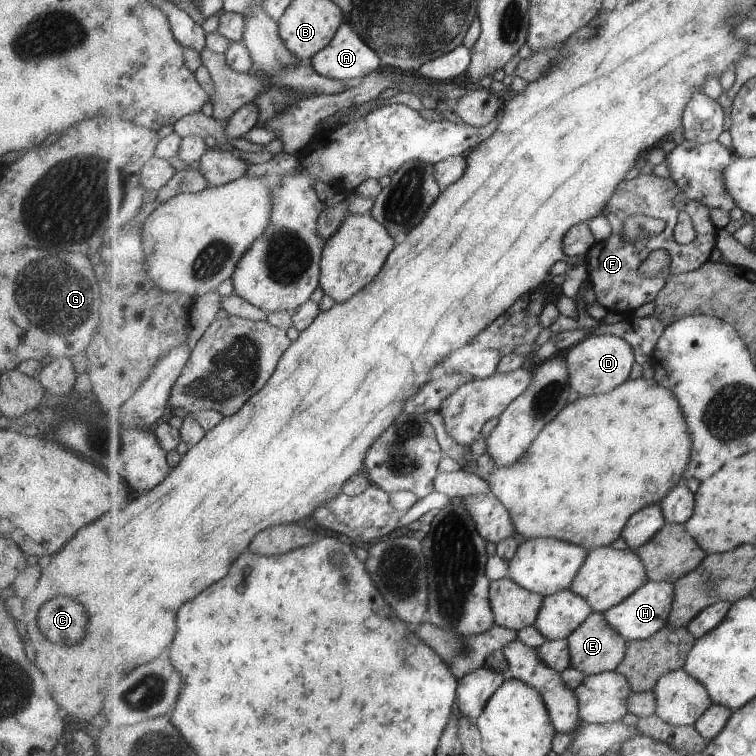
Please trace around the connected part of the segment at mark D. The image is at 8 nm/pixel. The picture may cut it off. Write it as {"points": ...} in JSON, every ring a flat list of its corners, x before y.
{"points":[[590,334,569,350,566,361,572,390,581,397,597,396,611,392,629,380,636,362,636,353,632,344,621,337]]}

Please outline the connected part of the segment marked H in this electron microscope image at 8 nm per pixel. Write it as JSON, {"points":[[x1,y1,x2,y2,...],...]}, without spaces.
{"points":[[647,581,639,590,628,596,604,612,609,626,625,636,628,642,631,640,645,640,657,634,668,625,671,611,675,602,675,584,671,582]]}

